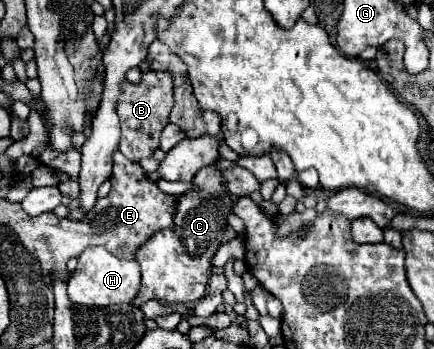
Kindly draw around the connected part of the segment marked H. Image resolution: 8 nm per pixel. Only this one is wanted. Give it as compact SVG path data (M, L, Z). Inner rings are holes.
M102 246L84 250L84 254L78 258L76 270L70 274L68 280L68 296L74 304L88 306L88 308L100 308L110 304L124 304L132 302L140 288L140 266L136 260L122 260L112 256Z

